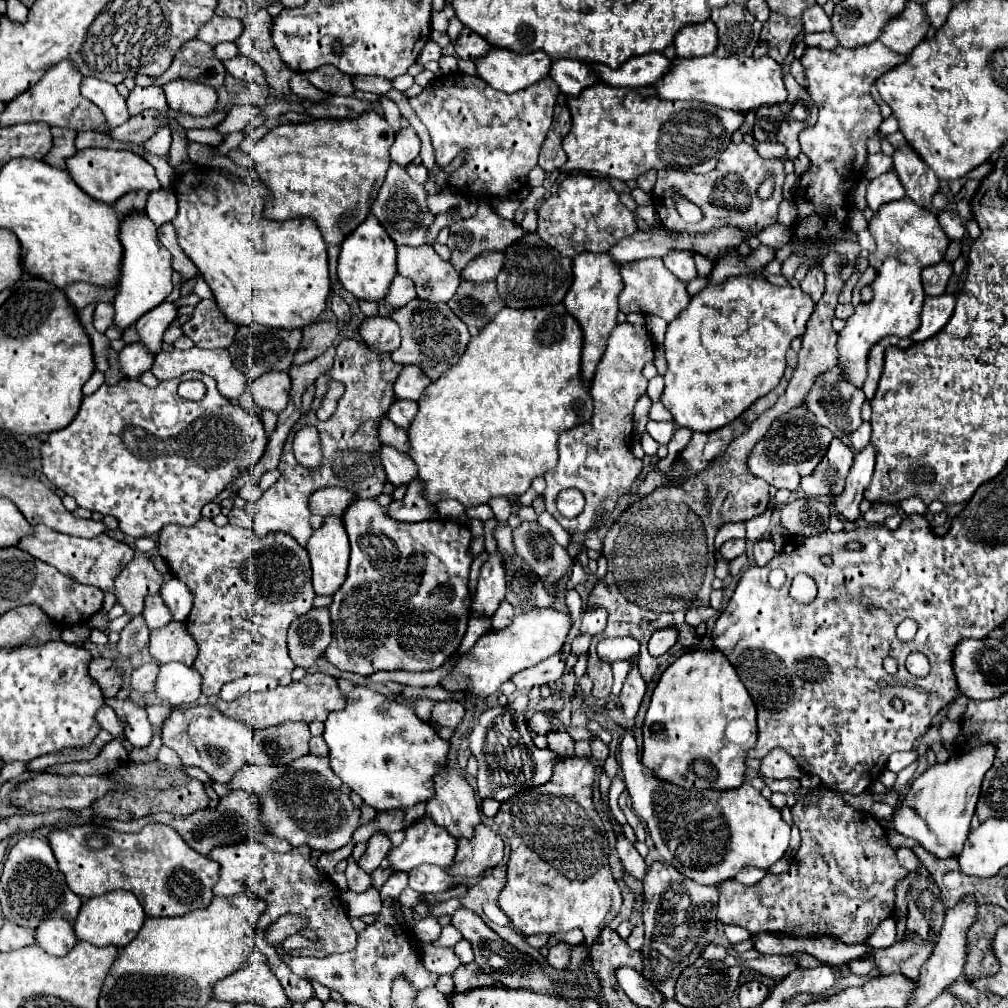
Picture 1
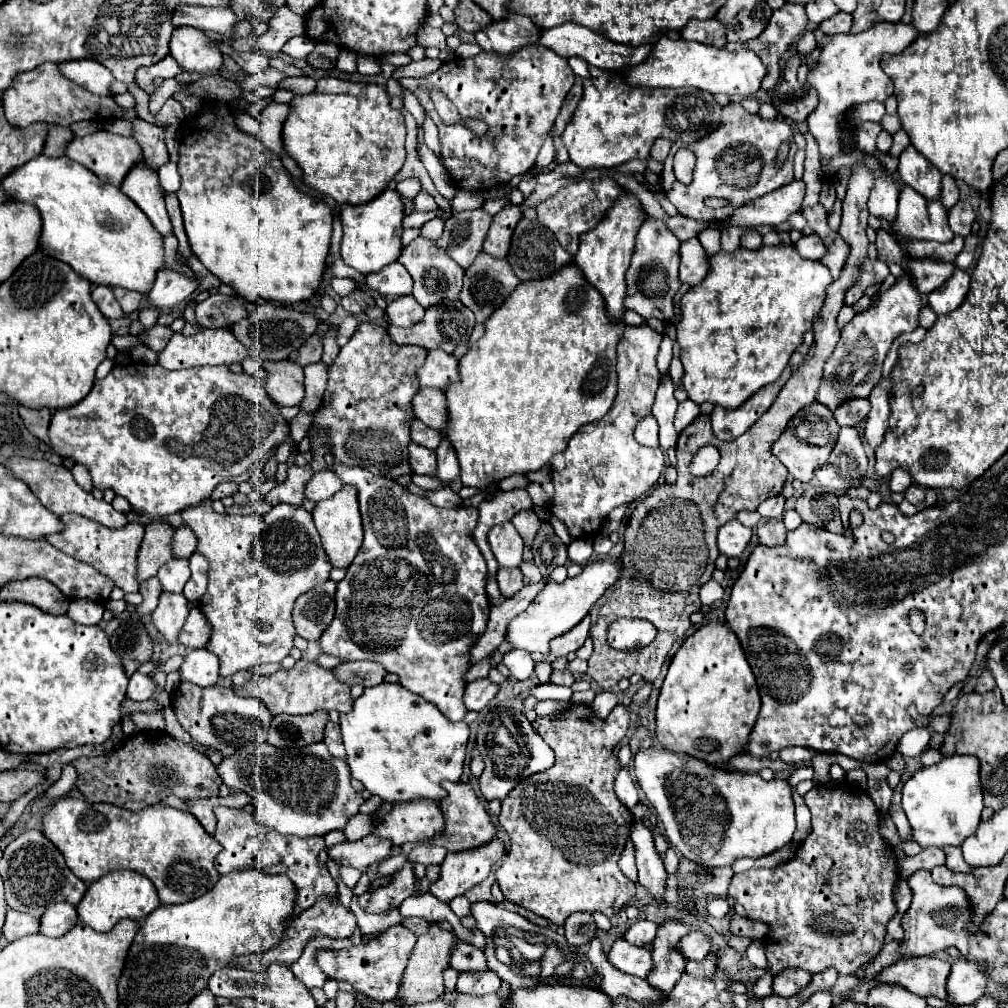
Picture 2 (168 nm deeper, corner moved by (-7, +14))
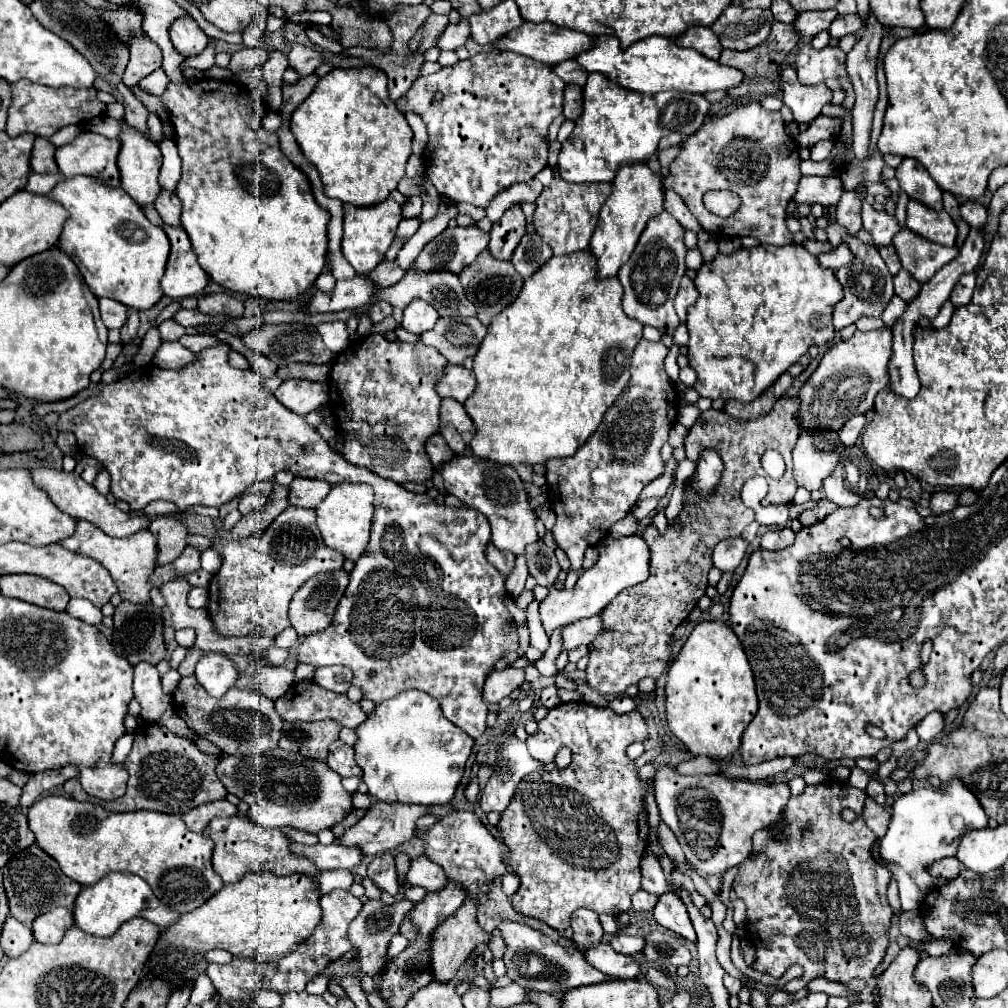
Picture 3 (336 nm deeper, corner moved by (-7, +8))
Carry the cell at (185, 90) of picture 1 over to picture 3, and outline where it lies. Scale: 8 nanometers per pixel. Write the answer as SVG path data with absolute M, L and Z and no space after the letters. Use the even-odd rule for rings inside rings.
M181 16L177 18L171 28L169 28L169 34L171 34L171 42L175 44L175 48L185 56L195 56L199 52L203 52L209 44L209 38L207 34L197 26L197 22L191 18L191 16Z

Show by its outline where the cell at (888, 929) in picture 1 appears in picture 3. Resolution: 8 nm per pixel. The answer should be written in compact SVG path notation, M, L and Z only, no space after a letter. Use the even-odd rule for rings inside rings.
M959 780L947 784L943 788L943 792L939 792L939 794L930 794L931 790L937 791L941 789L919 788L919 790L913 790L909 794L899 796L893 802L893 806L891 806L891 822L889 822L889 828L887 828L885 836L877 840L879 856L875 860L877 860L877 864L881 864L883 868L889 870L891 878L897 880L899 898L901 898L901 910L919 910L919 906L923 904L925 896L931 894L933 888L935 888L935 878L929 878L927 866L931 862L939 860L939 858L955 856L961 836L965 832L969 832L969 830L975 830L975 828L987 828L987 822L989 822L989 818L983 812L979 800L975 800L973 792L967 790L967 788L963 788L963 784L959 784Z

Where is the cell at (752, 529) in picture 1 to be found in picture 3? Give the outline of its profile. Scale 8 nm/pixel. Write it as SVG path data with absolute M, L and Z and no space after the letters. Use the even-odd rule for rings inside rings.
M759 506L755 508L755 520L765 526L771 526L771 524L783 526L789 520L789 510L787 506Z

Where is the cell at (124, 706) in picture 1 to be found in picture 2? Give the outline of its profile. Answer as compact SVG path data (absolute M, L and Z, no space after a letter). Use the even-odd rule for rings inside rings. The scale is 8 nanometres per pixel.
M135 672L129 680L129 688L127 688L127 696L135 702L143 702L147 698L151 698L153 694L153 680L145 674L139 674Z

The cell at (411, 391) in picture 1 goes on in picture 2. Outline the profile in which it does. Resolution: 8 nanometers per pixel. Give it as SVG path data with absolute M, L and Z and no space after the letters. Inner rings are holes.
M429 350L425 364L417 368L417 378L421 386L443 388L447 382L459 380L457 358L443 350Z

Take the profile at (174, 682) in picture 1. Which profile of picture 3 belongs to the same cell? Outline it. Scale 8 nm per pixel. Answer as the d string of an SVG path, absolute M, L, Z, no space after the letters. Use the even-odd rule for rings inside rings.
M205 654L195 668L195 678L211 696L223 696L235 686L239 670L231 658L225 654Z

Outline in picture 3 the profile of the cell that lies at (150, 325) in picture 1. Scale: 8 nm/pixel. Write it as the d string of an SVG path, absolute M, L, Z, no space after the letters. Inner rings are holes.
M163 224L163 230L171 240L171 256L167 262L165 276L161 280L165 296L173 300L183 300L187 296L199 294L209 282L209 274L199 266L197 256L191 250L187 232L181 226L169 224Z

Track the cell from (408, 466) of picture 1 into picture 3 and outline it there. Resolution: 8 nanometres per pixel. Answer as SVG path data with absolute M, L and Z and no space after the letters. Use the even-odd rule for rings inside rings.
M461 454L455 460L447 462L441 472L449 494L457 496L469 508L475 508L487 516L491 524L491 542L499 550L509 550L515 556L519 556L525 552L529 544L537 540L537 514L529 506L529 496L525 496L527 492L513 466L503 466L493 460L477 458L473 454Z

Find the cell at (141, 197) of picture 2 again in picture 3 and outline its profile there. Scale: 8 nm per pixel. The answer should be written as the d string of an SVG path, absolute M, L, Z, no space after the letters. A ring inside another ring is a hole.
M121 124L121 134L119 134L121 150L117 156L117 166L121 172L121 188L141 206L155 202L155 198L161 192L161 186L157 182L159 168L161 168L161 150L155 142L151 142L143 132L131 128L129 124Z

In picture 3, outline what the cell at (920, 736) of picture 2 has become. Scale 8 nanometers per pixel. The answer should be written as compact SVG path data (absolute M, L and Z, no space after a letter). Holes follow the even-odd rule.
M931 712L927 718L923 718L919 724L917 724L917 734L923 742L931 742L935 740L943 730L945 730L945 716L941 712Z

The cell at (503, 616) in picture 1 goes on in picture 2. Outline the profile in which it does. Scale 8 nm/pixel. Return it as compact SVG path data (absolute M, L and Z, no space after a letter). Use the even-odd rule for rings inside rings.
M519 568L517 570L499 570L497 580L499 580L499 590L505 598L515 596L523 588L523 574Z

